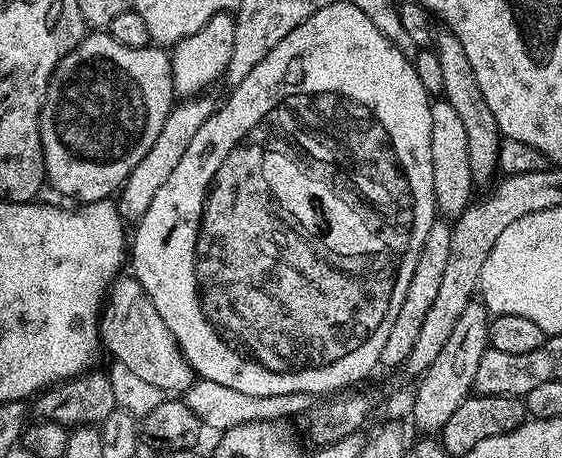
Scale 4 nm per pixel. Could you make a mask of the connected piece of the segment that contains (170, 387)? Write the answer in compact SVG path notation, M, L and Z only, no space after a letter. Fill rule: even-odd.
M123 274L110 284L100 312L100 339L105 350L106 347L110 350L111 360L125 365L165 393L185 393L195 383L194 370L188 365L176 337L172 337L172 329L164 325L164 317L156 313L156 305L152 305L133 274Z

